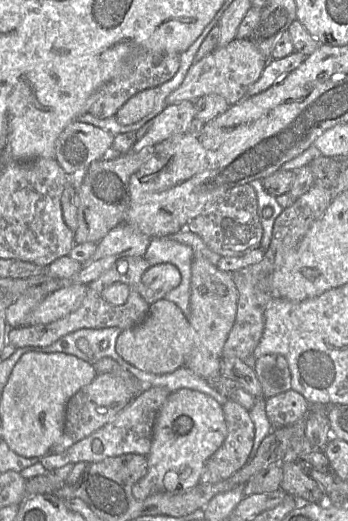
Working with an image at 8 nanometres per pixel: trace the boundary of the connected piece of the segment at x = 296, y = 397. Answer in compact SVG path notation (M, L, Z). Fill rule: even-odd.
M292 389L267 398L265 401L266 415L272 430L304 419L310 408L306 399Z

